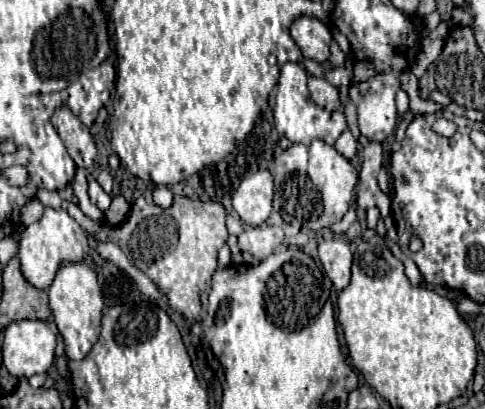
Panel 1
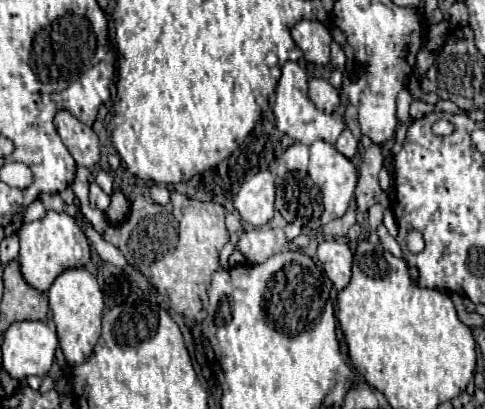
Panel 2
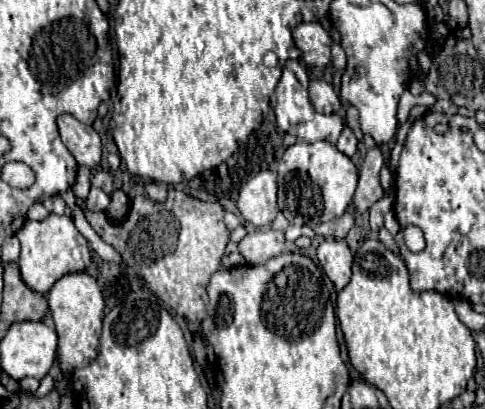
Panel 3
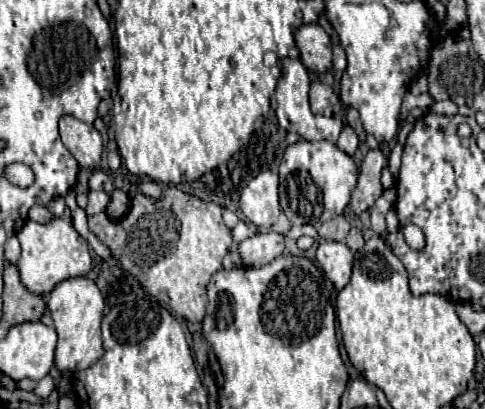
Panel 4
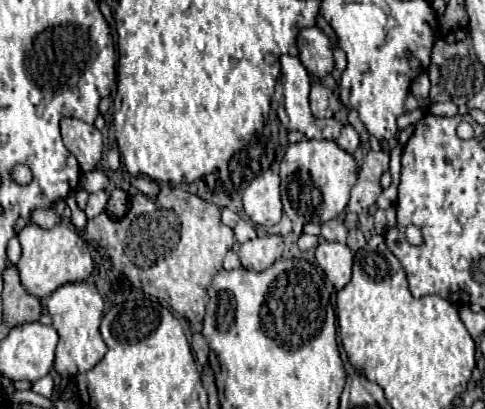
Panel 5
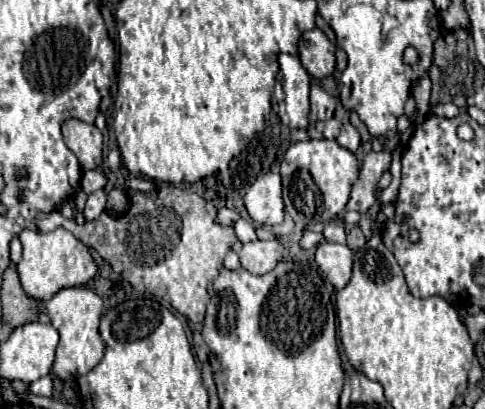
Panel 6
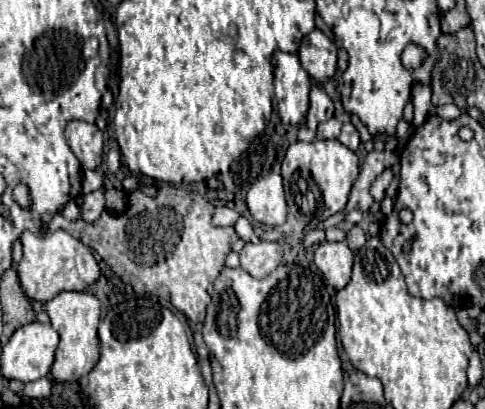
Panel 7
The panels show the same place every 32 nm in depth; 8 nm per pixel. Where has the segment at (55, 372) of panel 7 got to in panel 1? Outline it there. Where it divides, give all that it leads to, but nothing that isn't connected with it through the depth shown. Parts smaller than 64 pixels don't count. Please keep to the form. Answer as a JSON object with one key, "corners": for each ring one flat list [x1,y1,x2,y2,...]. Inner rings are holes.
{"corners":[[62,262,54,282,48,288,50,308,54,314,54,322,64,338,66,354,74,360,84,358,92,344,96,344,100,334,100,318,102,318,102,292,96,280,96,272,86,262]]}

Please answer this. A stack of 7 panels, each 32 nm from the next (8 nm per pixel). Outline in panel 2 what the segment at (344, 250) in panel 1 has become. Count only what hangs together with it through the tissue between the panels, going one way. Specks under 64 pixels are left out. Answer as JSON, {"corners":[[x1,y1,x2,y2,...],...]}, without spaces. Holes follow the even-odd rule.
{"corners":[[324,240,318,246,318,258,324,266,326,276,332,280,336,290,346,288,350,282,350,266,352,266,352,252,346,240]]}

